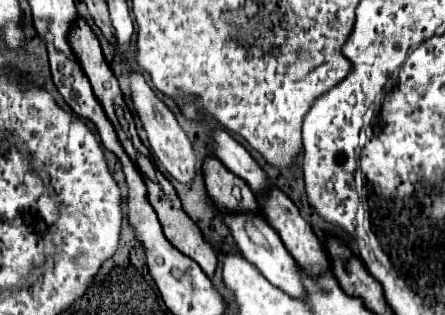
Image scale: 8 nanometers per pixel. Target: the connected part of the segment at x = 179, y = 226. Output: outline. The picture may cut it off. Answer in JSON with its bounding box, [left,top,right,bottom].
[145,170,217,278]

